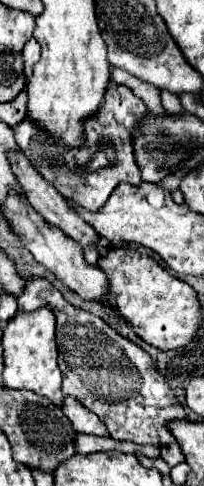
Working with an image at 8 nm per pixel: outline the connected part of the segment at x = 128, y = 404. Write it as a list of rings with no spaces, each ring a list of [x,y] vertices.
[[[44,277],[26,279],[26,289],[16,299],[18,307],[26,311],[34,311],[42,305],[54,309],[58,365],[64,379],[62,391],[94,411],[106,425],[112,439],[156,447],[174,443],[168,423],[184,421],[188,415],[146,351],[130,339],[118,335],[100,317],[70,305]]]

